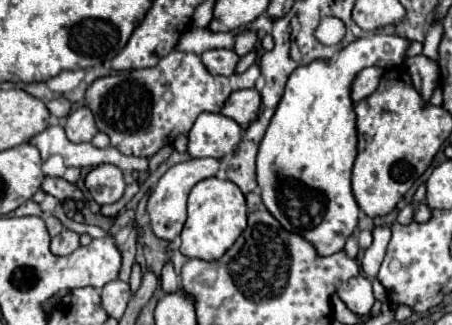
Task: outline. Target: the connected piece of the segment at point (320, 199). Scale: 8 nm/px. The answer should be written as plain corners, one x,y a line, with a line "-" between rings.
369,33
349,43
335,61
313,61
309,65
297,67
287,81
285,95
281,97
271,125
259,145
257,183
267,211
281,223
283,229
299,233
305,241
309,241
321,257
343,251
345,241
355,233
359,223
359,207
351,193
351,169
357,155
357,129
349,85
365,67
377,65
387,69
403,63
407,47
409,41
399,35

